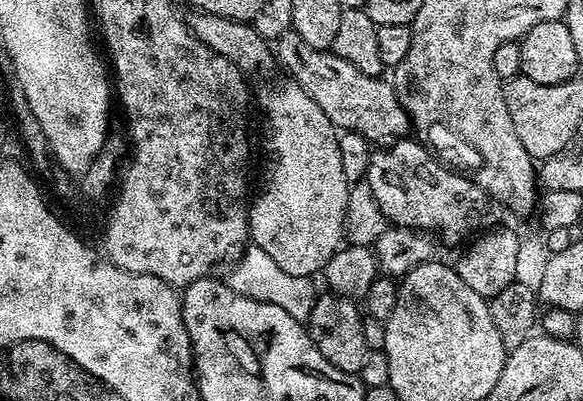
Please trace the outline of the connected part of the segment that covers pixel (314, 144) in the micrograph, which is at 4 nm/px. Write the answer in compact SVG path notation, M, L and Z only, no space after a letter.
M296 84L288 85L279 87L277 95L265 106L266 112L269 113L269 154L273 159L270 160L269 171L265 174L265 187L258 192L257 199L255 199L255 194L255 197L247 206L249 211L249 236L252 245L258 246L263 252L267 252L267 256L271 256L271 260L275 260L275 264L279 264L279 268L283 268L283 272L291 272L291 276L313 278L322 273L324 266L342 245L345 233L347 196L351 184L347 180L347 176L343 176L343 163L339 161L339 144L337 143L339 131L337 127L331 124L331 120L327 120L327 112L323 112L323 108L319 108L319 104L315 104L315 100L311 100L311 96L303 87Z

